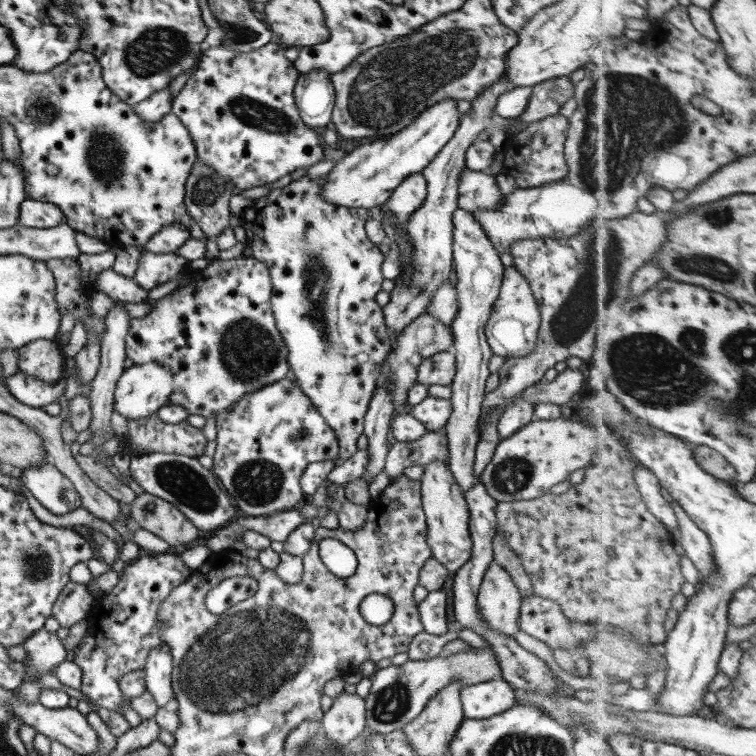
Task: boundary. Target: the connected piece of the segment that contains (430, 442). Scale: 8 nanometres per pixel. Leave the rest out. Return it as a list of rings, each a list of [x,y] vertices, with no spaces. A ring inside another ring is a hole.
[[[427,431],[416,442],[396,442],[390,446],[385,461],[385,472],[390,482],[404,473],[404,469],[420,465],[424,467],[436,460],[448,462],[449,449],[447,436],[438,431]]]

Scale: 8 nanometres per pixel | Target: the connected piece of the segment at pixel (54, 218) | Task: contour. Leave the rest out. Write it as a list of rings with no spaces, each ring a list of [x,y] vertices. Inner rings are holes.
[[[26,200],[20,204],[18,224],[30,228],[47,229],[66,223],[68,218],[52,202]]]

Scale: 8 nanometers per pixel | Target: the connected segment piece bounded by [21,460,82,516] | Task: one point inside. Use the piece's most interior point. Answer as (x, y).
(55, 492)

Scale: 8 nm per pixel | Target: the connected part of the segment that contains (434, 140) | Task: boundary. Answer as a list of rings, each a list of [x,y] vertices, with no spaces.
[[[453,99],[438,102],[389,140],[368,143],[346,153],[324,177],[322,197],[345,207],[372,209],[382,206],[406,176],[421,173],[454,136],[461,116],[456,104]]]

